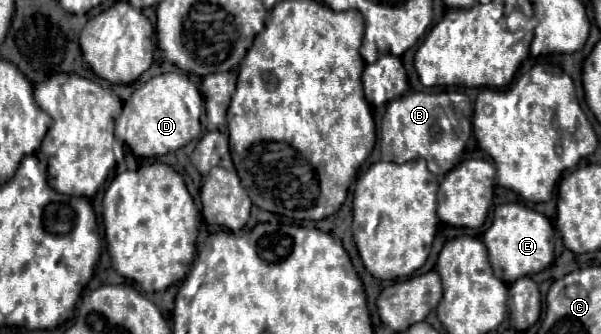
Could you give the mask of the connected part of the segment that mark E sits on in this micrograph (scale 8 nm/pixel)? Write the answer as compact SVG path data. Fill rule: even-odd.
M501 204L493 212L493 224L483 234L483 244L489 252L493 272L503 282L511 284L517 278L533 276L553 262L553 224L543 214L523 204Z

